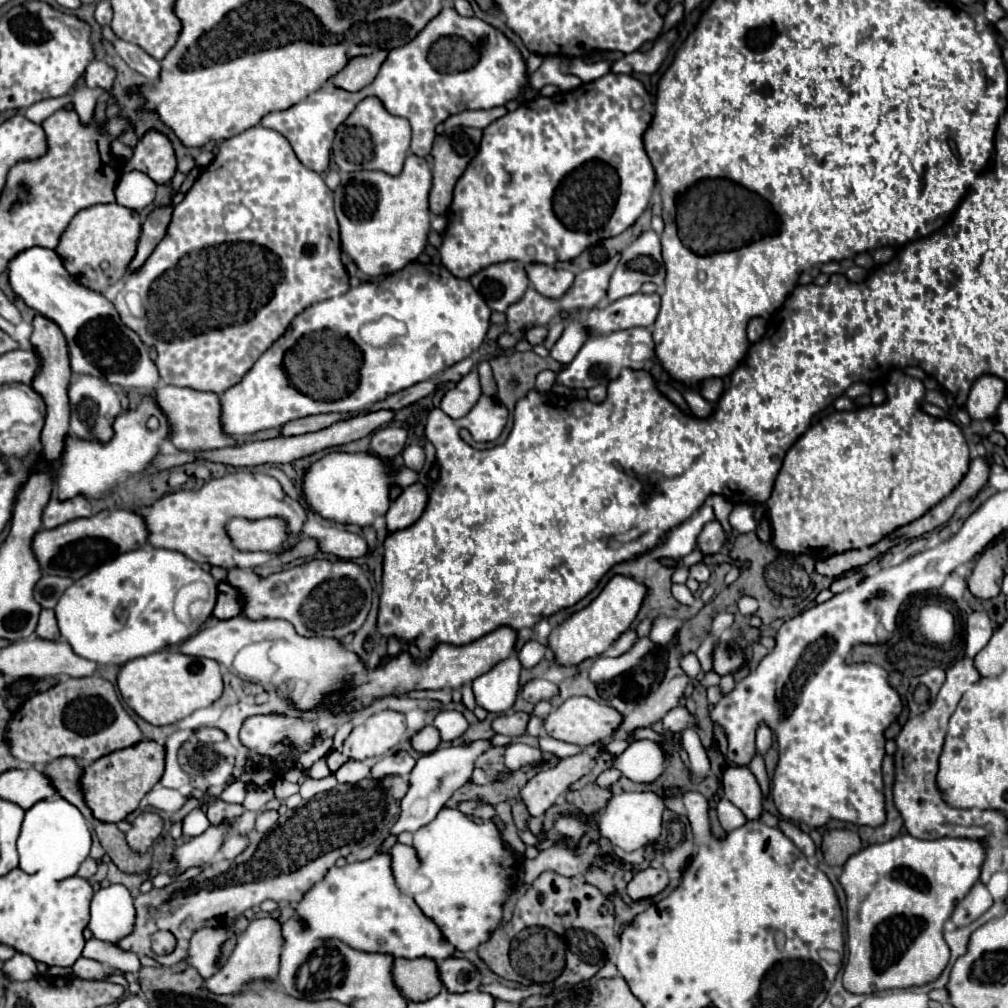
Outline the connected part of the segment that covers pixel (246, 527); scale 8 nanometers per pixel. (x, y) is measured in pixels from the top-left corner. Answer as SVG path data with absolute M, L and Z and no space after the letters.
M234 519L228 525L228 533L234 547L242 551L274 551L286 543L286 525L278 519Z

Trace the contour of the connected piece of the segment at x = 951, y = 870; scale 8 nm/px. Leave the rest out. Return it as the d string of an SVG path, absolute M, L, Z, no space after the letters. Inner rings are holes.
M898 835L886 843L870 845L850 857L842 869L840 883L846 891L846 925L848 925L848 961L844 967L844 989L856 995L870 995L886 989L920 987L936 981L948 965L950 949L944 941L944 923L952 917L954 907L968 895L980 879L986 847L978 839L942 837L922 841L912 835ZM882 923L882 945L878 925Z

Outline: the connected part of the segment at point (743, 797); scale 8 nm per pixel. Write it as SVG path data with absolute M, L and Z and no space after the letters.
M728 767L724 771L724 793L748 821L756 821L762 815L762 793L756 777L748 767Z

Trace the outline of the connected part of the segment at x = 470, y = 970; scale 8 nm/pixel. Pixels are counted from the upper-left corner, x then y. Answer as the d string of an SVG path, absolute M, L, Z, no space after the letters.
M450 957L446 961L438 963L438 975L446 991L450 993L466 993L466 991L476 991L480 985L480 973L478 969L458 957Z

